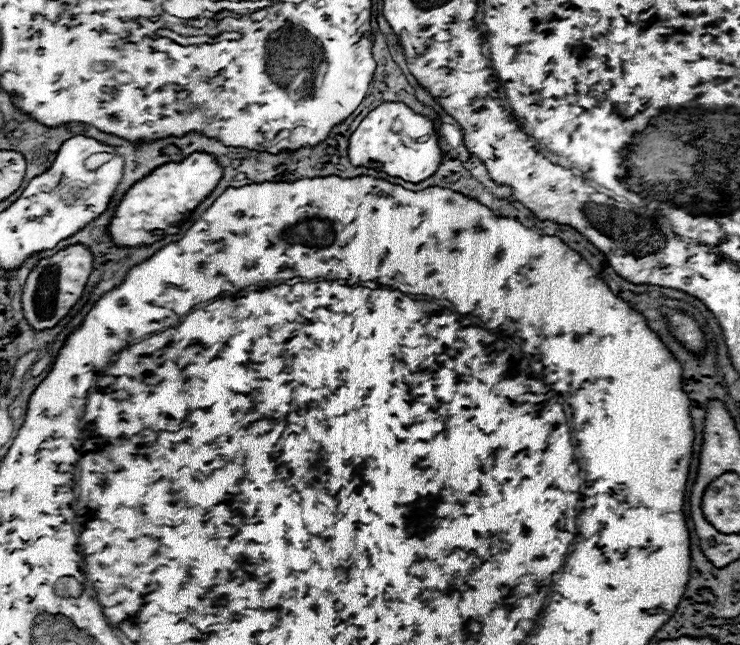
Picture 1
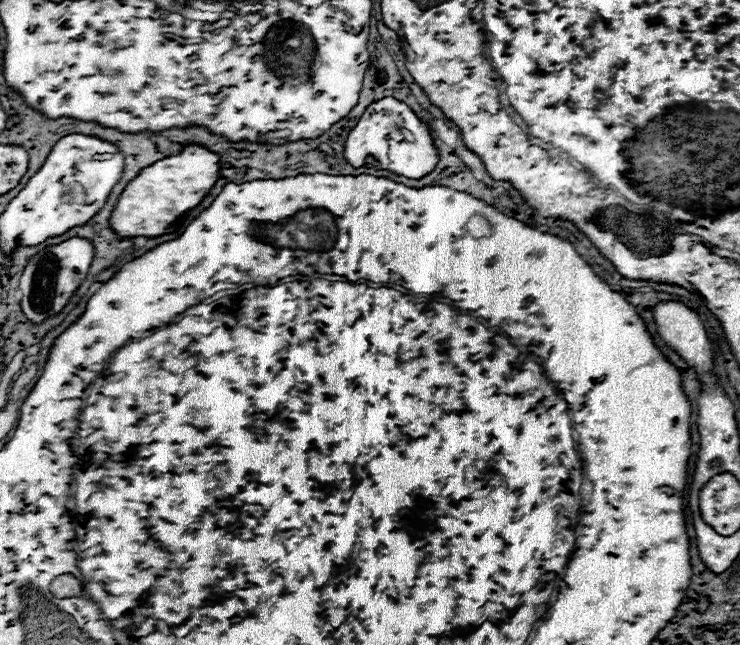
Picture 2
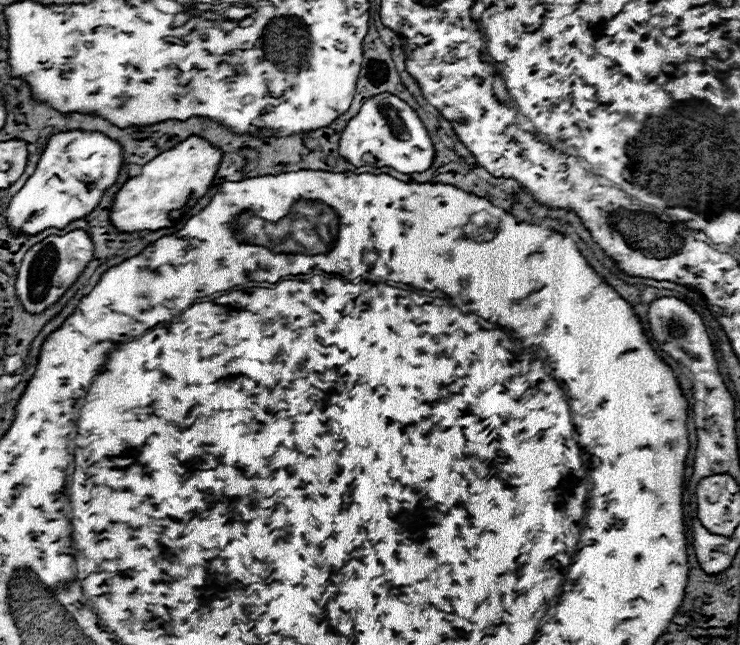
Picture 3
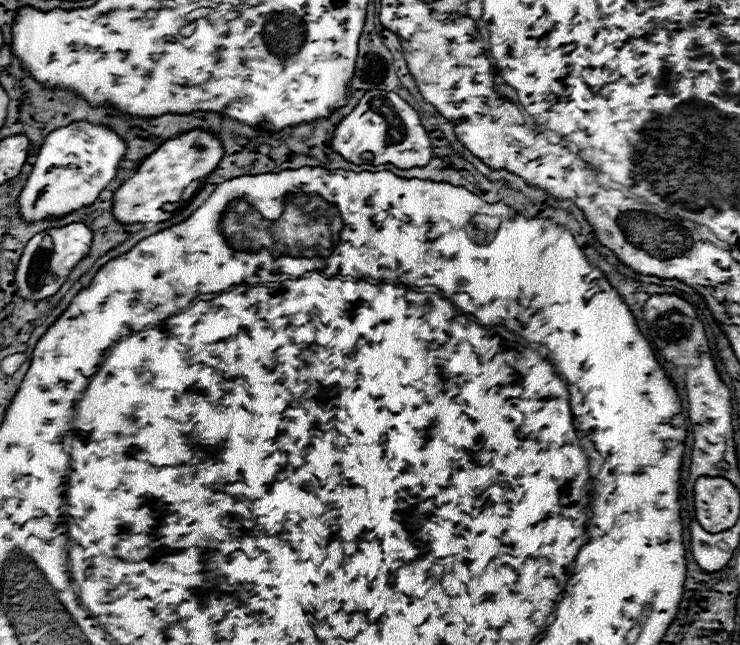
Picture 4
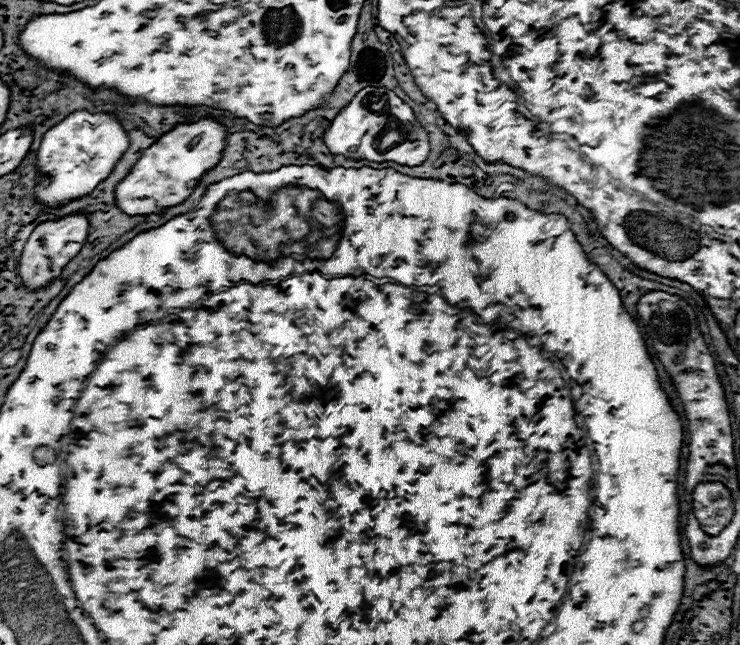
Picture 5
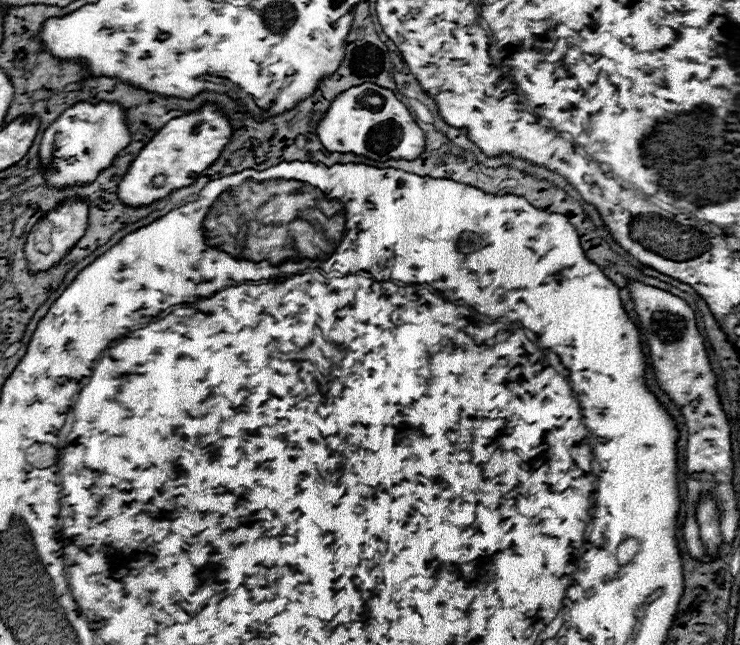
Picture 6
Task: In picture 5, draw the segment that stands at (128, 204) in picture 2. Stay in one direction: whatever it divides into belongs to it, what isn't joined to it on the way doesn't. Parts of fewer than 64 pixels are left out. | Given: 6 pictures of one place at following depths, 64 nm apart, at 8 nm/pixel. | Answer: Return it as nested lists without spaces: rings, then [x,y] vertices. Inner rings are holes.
[[[202,118],[190,124],[176,124],[170,132],[160,136],[146,152],[142,152],[140,160],[128,172],[128,176],[116,186],[116,206],[134,216],[134,214],[152,214],[158,206],[178,204],[190,192],[188,182],[198,180],[214,168],[222,152],[226,148],[226,126],[216,122],[214,118]]]

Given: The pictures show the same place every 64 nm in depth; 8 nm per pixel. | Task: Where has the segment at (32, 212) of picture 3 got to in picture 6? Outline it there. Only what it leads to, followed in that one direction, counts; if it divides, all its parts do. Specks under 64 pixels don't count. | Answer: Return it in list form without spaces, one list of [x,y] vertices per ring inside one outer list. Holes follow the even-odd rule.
[[[76,102],[66,108],[54,124],[42,134],[40,160],[44,176],[52,186],[72,186],[92,182],[100,170],[108,168],[116,154],[130,144],[130,132],[126,128],[126,114],[120,104],[110,102]]]

